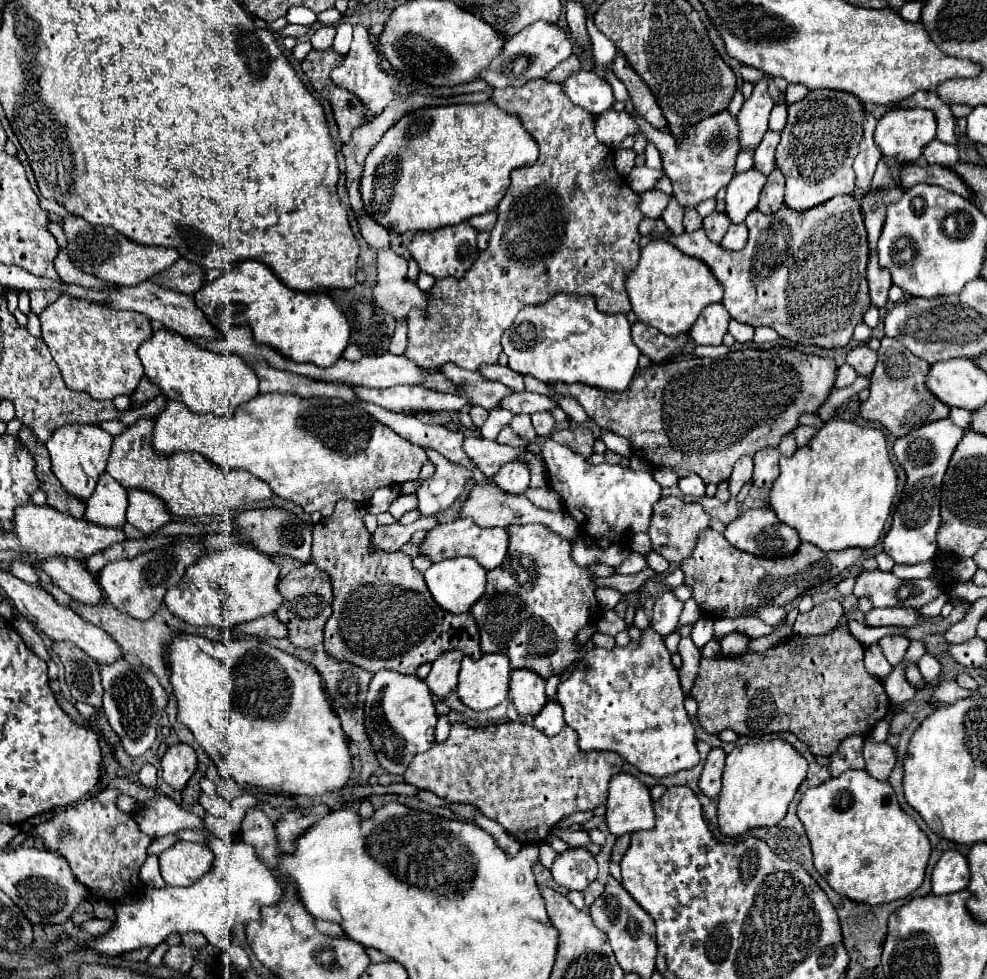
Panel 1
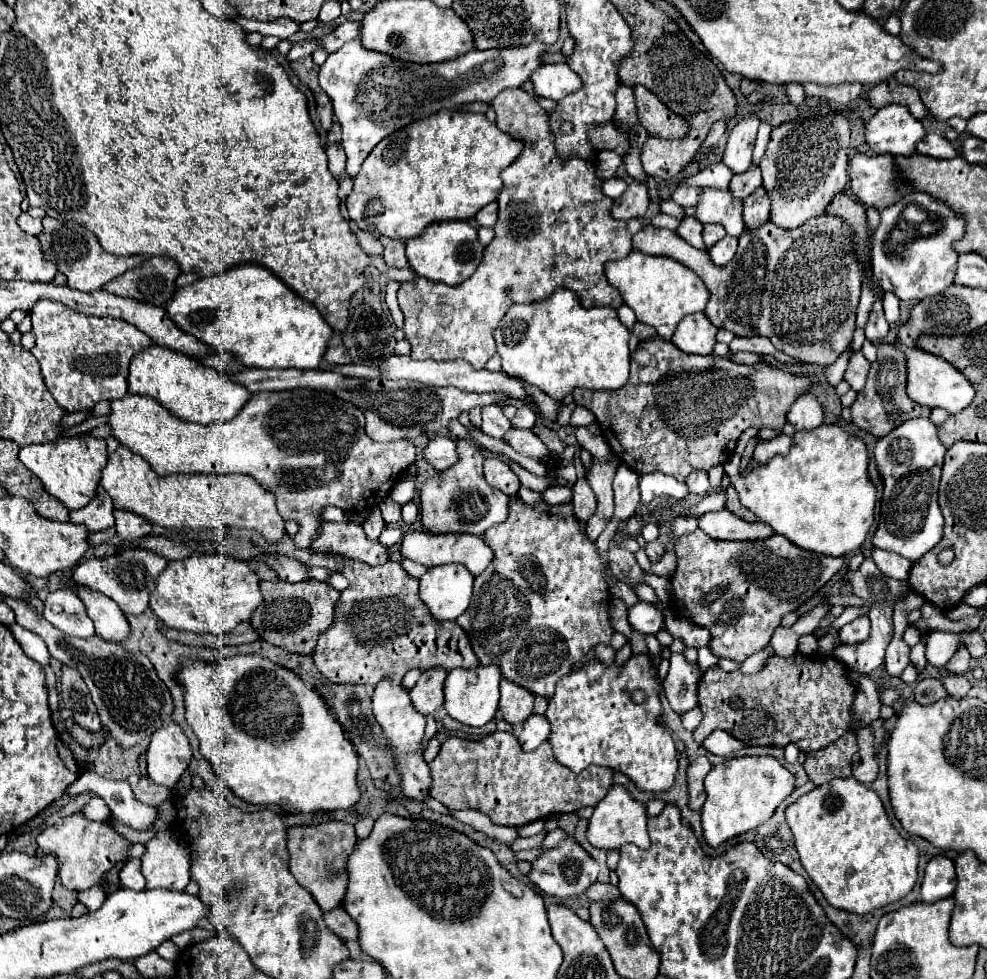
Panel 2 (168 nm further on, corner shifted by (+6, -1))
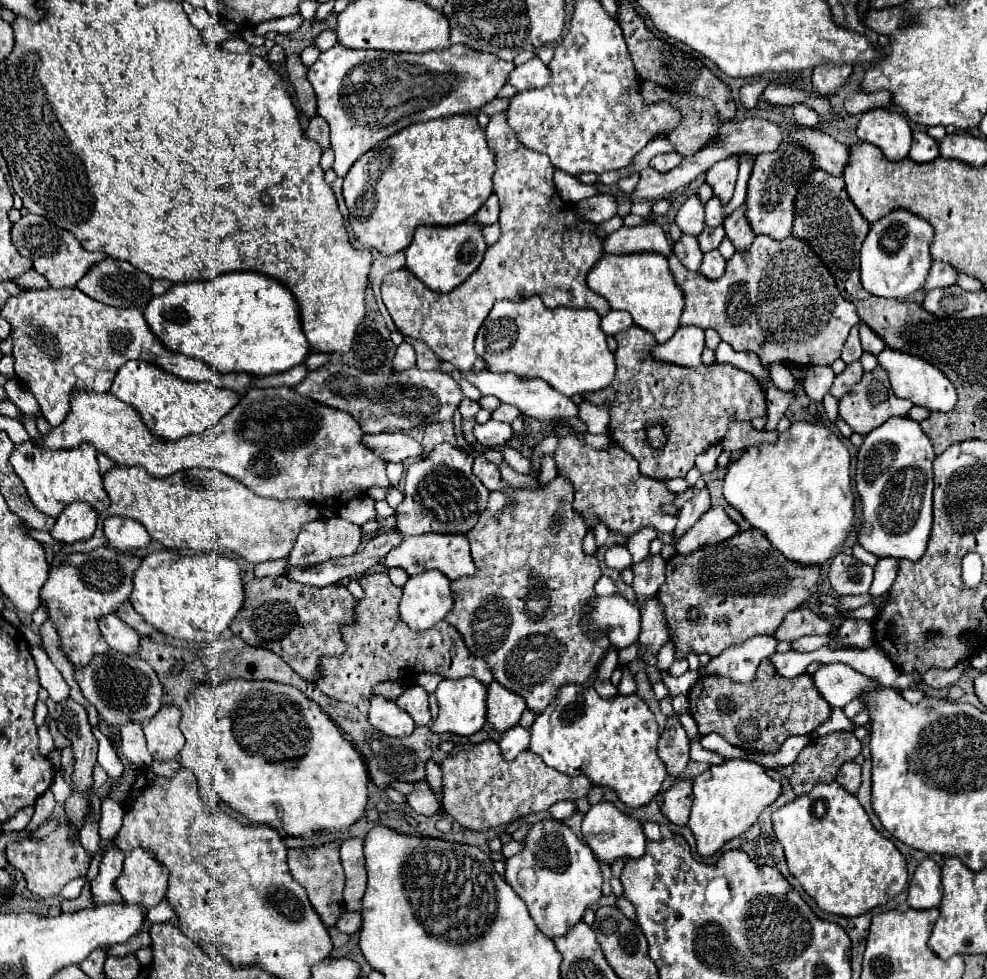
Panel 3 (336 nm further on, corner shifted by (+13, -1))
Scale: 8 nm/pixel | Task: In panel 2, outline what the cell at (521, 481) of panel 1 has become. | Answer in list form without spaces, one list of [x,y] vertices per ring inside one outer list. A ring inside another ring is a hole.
[[[487,458],[485,460],[485,478],[493,488],[499,488],[501,492],[509,496],[517,496],[521,484],[517,474],[499,458]]]

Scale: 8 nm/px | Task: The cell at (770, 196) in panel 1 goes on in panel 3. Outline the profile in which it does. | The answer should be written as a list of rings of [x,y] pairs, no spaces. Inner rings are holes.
[[[744,206],[736,208],[734,214],[728,216],[728,218],[724,220],[724,224],[722,224],[724,230],[726,230],[726,238],[732,240],[732,244],[734,244],[736,250],[746,250],[746,248],[750,248],[750,244],[752,244],[752,240],[754,240],[754,232],[750,230],[748,220],[744,218],[744,210],[746,210]]]

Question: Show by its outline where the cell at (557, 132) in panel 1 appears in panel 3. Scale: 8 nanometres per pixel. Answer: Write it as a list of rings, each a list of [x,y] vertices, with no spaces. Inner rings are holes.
[[[502,112],[490,116],[490,122],[486,126],[486,142],[490,150],[496,154],[494,194],[500,198],[500,208],[502,208],[500,220],[498,220],[502,228],[502,236],[500,236],[500,242],[496,242],[494,246],[486,250],[482,268],[478,268],[478,272],[474,272],[470,280],[466,280],[464,284],[460,284],[448,294],[430,290],[420,278],[416,278],[406,268],[390,272],[382,282],[382,300],[398,332],[402,332],[404,336],[428,342],[428,346],[434,350],[434,354],[442,362],[450,362],[454,364],[454,368],[462,372],[468,372],[474,366],[474,360],[476,360],[474,336],[478,328],[482,326],[482,320],[486,320],[496,300],[502,300],[502,298],[526,300],[530,296],[540,296],[546,308],[550,310],[558,306],[566,306],[566,308],[590,308],[590,310],[596,310],[598,316],[606,316],[610,312],[610,306],[606,304],[606,300],[590,292],[590,288],[586,286],[586,274],[604,254],[602,240],[594,234],[594,224],[584,224],[582,220],[578,220],[578,214],[574,212],[574,208],[568,208],[558,196],[554,182],[552,182],[554,168],[552,168],[550,158],[540,152],[522,148],[514,132],[510,132],[510,126],[506,124],[506,116]]]

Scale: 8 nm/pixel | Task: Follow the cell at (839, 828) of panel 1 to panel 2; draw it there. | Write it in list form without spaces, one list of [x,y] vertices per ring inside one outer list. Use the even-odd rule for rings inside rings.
[[[853,776],[835,778],[815,790],[803,794],[797,802],[793,802],[787,810],[787,824],[795,836],[795,846],[801,858],[803,868],[811,876],[811,880],[819,886],[827,902],[835,908],[867,914],[877,908],[883,908],[891,902],[905,898],[917,882],[917,862],[919,850],[911,840],[905,840],[889,822],[885,806],[877,792]]]

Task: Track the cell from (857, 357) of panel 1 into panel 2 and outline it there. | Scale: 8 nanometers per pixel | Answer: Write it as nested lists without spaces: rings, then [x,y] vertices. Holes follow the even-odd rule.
[[[855,352],[849,360],[849,366],[845,370],[845,380],[851,384],[855,392],[859,392],[865,386],[865,378],[869,372],[869,362],[861,352]]]

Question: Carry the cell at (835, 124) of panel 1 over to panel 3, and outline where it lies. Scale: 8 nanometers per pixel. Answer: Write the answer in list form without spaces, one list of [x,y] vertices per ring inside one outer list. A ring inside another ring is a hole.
[[[782,144],[778,152],[762,154],[754,162],[752,176],[748,180],[746,190],[746,220],[756,236],[764,234],[774,240],[784,240],[790,236],[790,228],[794,224],[794,192],[798,192],[798,184],[804,180],[804,174],[814,168],[814,162],[806,152],[800,148],[788,148],[788,144]]]

